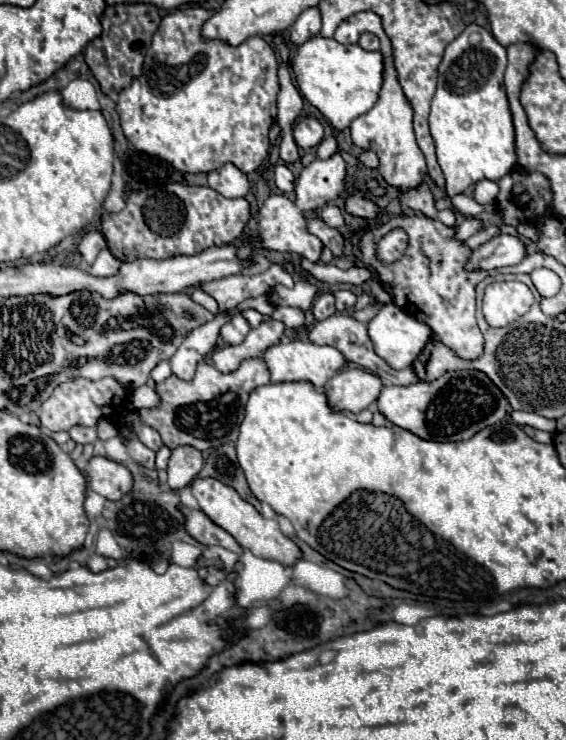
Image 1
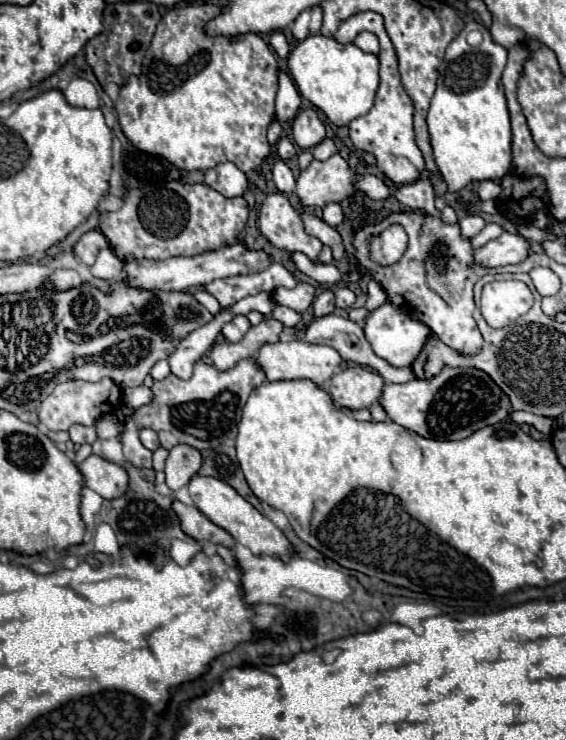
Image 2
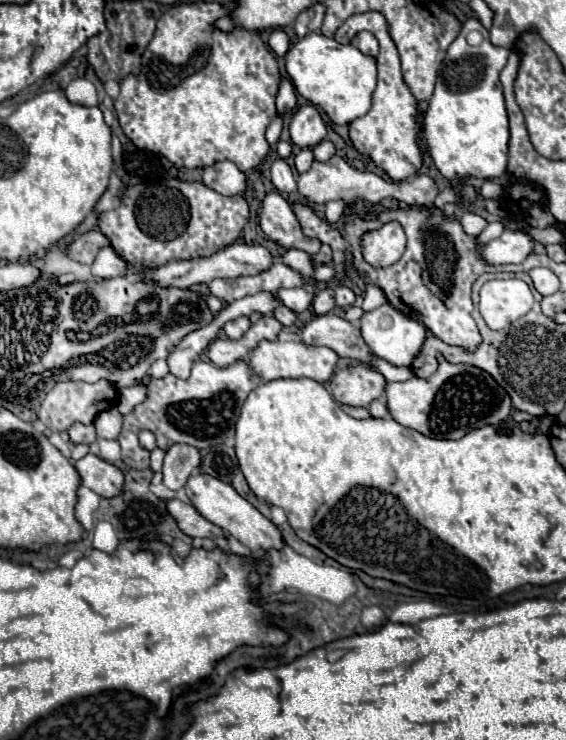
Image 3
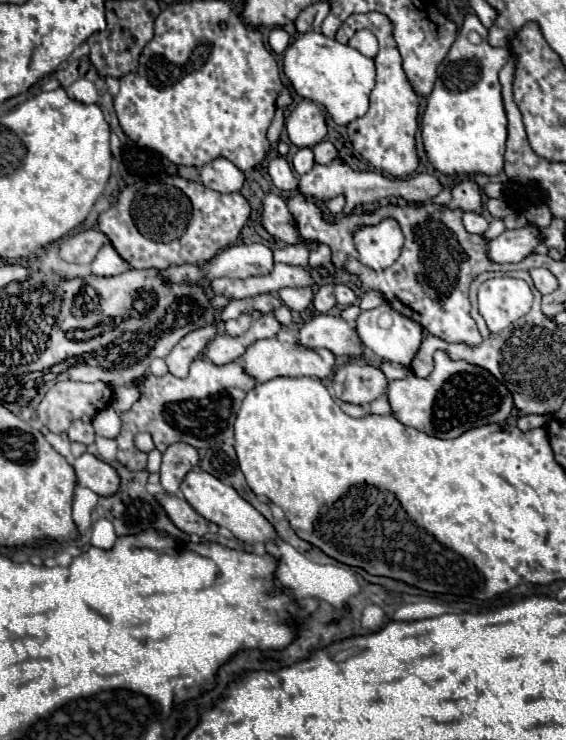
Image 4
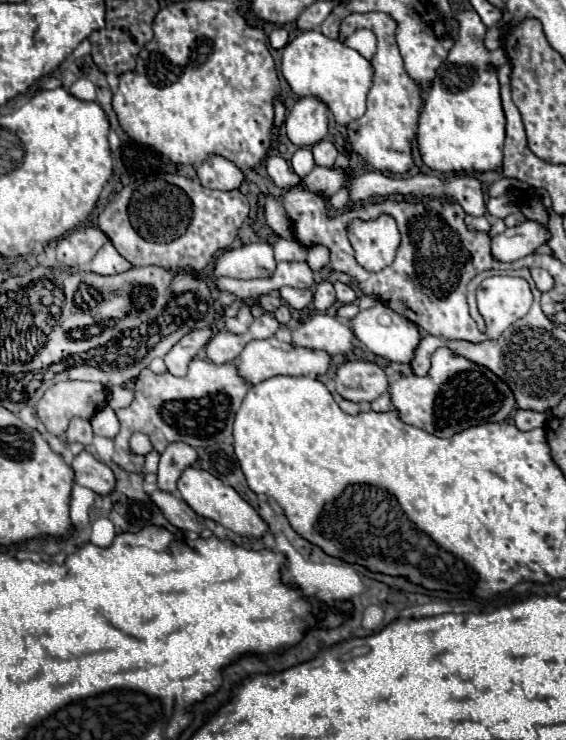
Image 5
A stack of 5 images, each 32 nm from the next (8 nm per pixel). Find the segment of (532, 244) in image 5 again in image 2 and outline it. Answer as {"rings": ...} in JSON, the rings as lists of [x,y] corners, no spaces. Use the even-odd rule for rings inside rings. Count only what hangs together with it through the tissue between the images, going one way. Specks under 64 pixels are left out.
{"rings":[[[504,232],[500,238],[490,240],[474,252],[474,258],[482,266],[506,266],[520,264],[530,252],[530,242],[522,234]]]}

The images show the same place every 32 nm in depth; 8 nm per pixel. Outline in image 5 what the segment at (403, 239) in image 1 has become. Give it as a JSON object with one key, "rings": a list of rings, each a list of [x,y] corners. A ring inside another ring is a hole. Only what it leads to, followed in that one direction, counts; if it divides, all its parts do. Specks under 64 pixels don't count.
{"rings":[[[380,214],[376,220],[350,220],[348,240],[357,262],[369,272],[390,266],[400,244],[400,232],[392,216]]]}

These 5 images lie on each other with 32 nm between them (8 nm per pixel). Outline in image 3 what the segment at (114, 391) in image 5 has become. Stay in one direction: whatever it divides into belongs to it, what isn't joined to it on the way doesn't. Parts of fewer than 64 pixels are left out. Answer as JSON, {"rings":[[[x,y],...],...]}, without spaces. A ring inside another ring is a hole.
{"rings":[[[142,384],[130,388],[118,388],[116,408],[120,410],[120,414],[128,414],[136,404],[144,402],[144,398],[146,398],[146,388]]]}

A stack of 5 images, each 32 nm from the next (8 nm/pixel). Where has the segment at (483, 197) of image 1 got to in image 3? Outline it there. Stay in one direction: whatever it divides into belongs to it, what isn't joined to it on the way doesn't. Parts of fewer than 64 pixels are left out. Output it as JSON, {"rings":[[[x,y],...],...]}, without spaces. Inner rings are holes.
{"rings":[[[488,180],[488,182],[484,182],[484,186],[480,188],[480,194],[482,194],[484,198],[500,198],[500,196],[502,196],[502,186]]]}

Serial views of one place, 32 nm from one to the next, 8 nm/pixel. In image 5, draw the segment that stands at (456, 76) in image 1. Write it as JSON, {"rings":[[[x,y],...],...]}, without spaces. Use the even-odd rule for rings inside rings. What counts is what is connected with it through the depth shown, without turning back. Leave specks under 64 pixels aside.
{"rings":[[[474,10],[454,12],[454,20],[458,20],[458,40],[426,92],[416,128],[418,152],[428,168],[444,174],[496,170],[502,166],[506,118],[502,112],[498,78],[494,70],[488,70],[488,64],[500,68],[508,58],[504,50],[490,52],[484,48],[478,36],[484,36],[486,26]]]}

